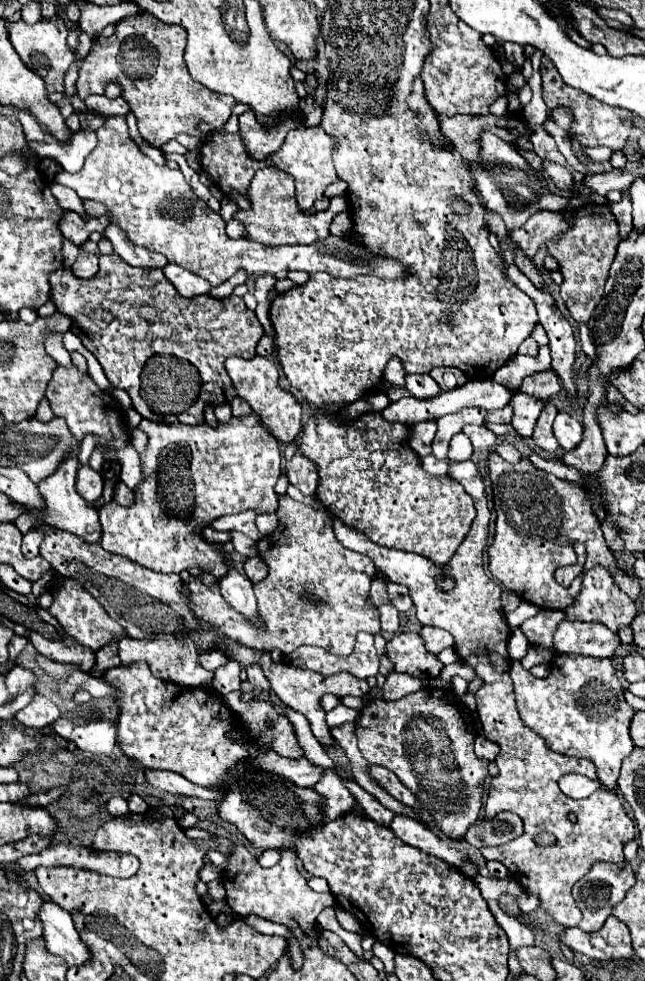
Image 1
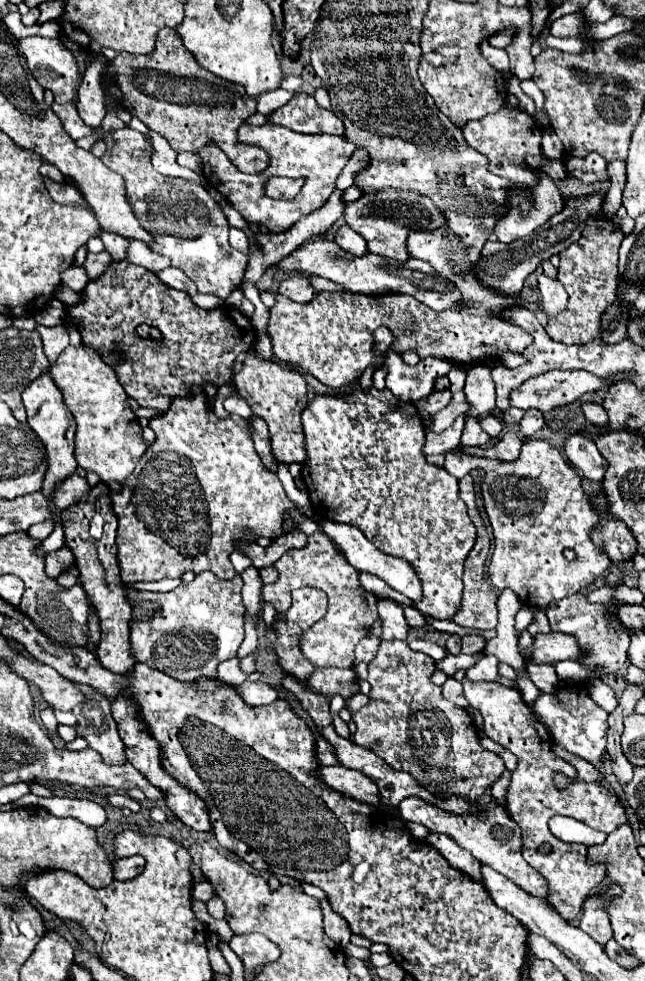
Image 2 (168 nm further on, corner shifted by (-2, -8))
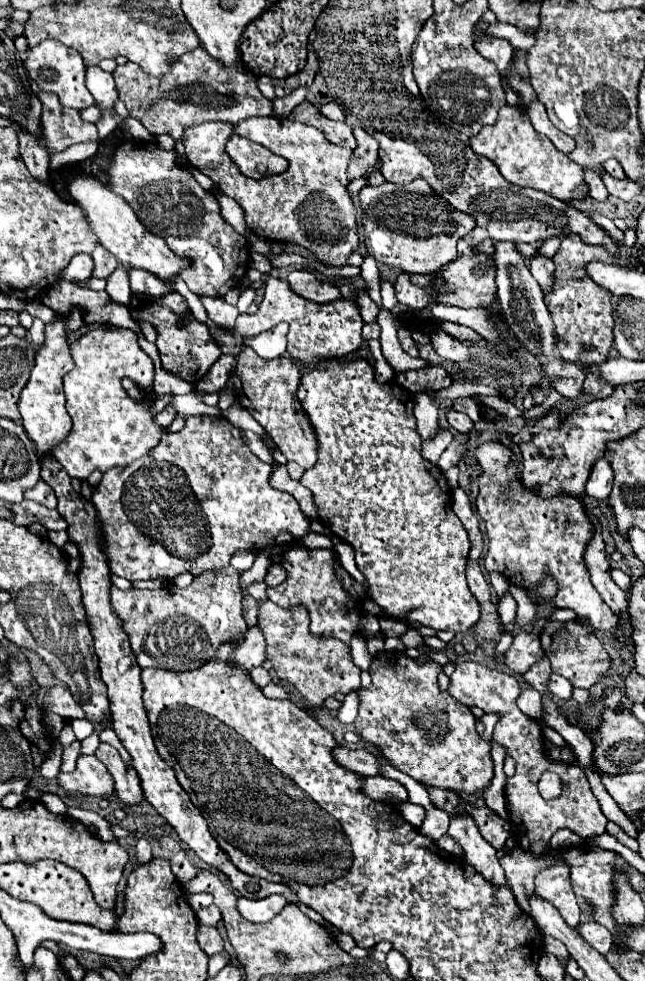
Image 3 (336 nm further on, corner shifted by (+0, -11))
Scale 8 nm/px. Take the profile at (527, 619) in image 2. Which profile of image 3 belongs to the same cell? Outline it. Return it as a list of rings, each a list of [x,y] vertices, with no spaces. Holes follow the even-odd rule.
[[[510,594],[502,596],[502,600],[498,602],[498,612],[500,612],[502,624],[512,624],[514,622],[514,618],[516,618],[516,604],[514,604],[514,598]]]

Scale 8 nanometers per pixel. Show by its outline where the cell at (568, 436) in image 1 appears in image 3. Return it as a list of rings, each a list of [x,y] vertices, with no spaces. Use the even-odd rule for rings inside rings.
[[[600,458],[594,466],[592,472],[588,476],[586,482],[586,494],[596,498],[596,500],[606,500],[612,492],[612,480],[614,480],[614,472],[612,466],[608,464],[608,460]]]

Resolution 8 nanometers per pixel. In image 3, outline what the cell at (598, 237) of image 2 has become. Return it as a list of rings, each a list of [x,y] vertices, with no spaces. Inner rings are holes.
[[[568,234],[562,238],[562,246],[552,258],[556,264],[556,284],[554,292],[546,296],[546,306],[550,308],[550,316],[556,326],[556,350],[562,354],[562,358],[574,360],[574,362],[590,362],[588,354],[582,358],[582,348],[592,346],[596,354],[594,362],[606,360],[612,344],[614,344],[614,318],[612,318],[612,294],[594,284],[594,280],[588,276],[586,266],[592,260],[600,260],[604,264],[616,264],[616,266],[628,266],[628,248],[624,242],[618,242],[618,252],[610,254],[602,246],[584,244],[578,234]]]

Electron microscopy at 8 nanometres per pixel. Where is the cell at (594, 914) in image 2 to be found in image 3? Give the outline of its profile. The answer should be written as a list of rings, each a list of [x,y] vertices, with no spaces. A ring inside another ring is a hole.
[[[586,922],[586,924],[580,924],[576,930],[578,930],[580,936],[582,936],[594,950],[598,950],[600,954],[606,954],[606,952],[612,948],[612,934],[610,934],[606,928],[602,928],[600,924],[596,924],[596,922]]]

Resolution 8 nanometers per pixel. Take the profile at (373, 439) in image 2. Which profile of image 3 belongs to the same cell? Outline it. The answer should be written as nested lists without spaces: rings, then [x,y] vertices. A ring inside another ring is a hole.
[[[334,360],[334,362],[316,364],[314,368],[308,368],[306,374],[300,380],[300,386],[298,386],[298,400],[300,400],[308,420],[312,424],[316,440],[318,440],[318,462],[304,472],[300,482],[314,496],[314,504],[316,504],[316,510],[318,510],[318,520],[328,530],[332,530],[340,540],[348,542],[354,548],[356,564],[358,564],[360,572],[368,580],[368,594],[378,606],[384,608],[386,618],[418,620],[424,626],[430,626],[434,630],[450,630],[450,632],[456,632],[456,634],[464,634],[466,630],[470,630],[476,624],[476,620],[480,616],[478,600],[474,600],[472,592],[468,590],[466,576],[464,576],[466,558],[468,558],[468,550],[470,550],[470,540],[468,540],[468,532],[462,526],[460,518],[450,508],[450,488],[448,488],[444,472],[436,464],[432,464],[432,462],[428,462],[428,460],[424,460],[420,456],[422,438],[420,438],[420,434],[416,430],[416,418],[412,414],[414,396],[408,396],[408,394],[410,392],[406,392],[406,388],[402,388],[398,382],[386,382],[386,384],[374,382],[374,368],[364,360],[356,360],[356,362],[348,362],[348,364],[340,364],[340,362]]]

